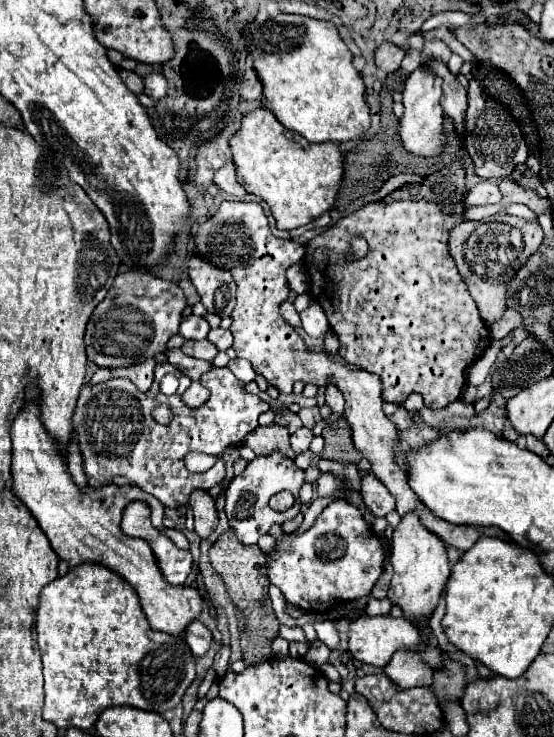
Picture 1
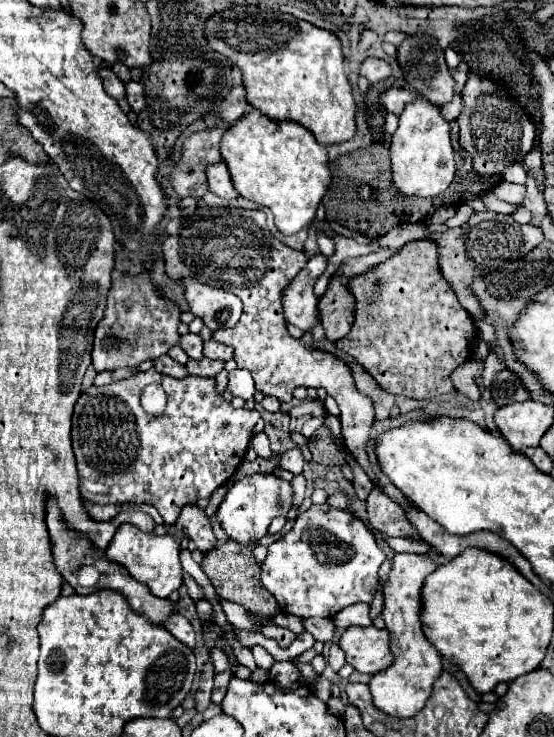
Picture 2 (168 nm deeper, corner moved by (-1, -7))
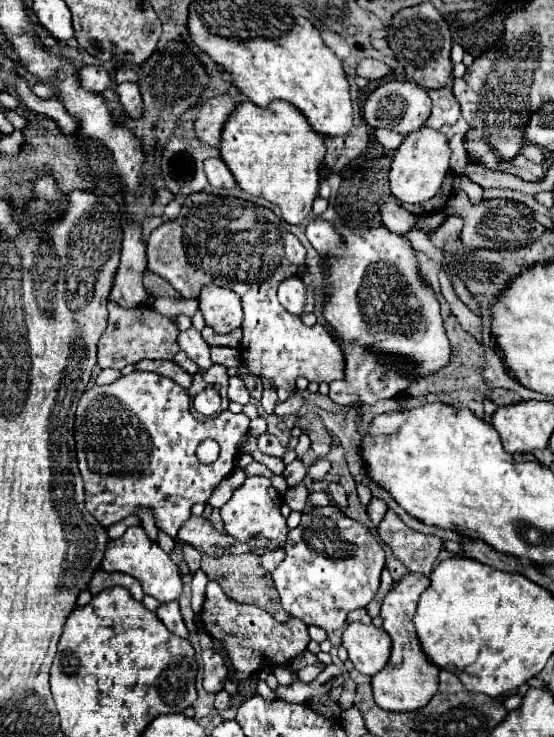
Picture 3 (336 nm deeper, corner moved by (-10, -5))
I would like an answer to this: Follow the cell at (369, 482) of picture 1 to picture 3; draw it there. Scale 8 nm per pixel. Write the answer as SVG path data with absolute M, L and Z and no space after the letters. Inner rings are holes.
M388 510L378 524L378 536L410 572L422 572L426 576L432 572L432 564L442 550L442 540L438 536L426 536L412 530L394 510Z

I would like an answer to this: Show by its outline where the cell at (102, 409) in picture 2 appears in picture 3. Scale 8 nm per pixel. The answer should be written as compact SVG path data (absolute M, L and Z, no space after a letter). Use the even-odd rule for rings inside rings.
M132 372L108 386L94 386L82 394L74 424L78 468L86 488L86 508L104 528L134 514L136 506L152 508L156 512L156 524L170 536L176 536L180 526L190 518L192 506L198 502L208 504L212 490L232 474L248 430L250 418L230 410L220 412L208 422L198 422L190 414L188 390L154 372ZM206 438L220 444L220 456L212 464L202 464L196 458L196 448Z

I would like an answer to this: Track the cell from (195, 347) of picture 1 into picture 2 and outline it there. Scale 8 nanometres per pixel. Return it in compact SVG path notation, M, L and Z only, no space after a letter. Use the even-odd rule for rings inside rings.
M209 358L189 360L187 362L187 372L189 372L189 376L215 378L223 370L223 366L225 366L225 362L221 362L221 360L209 360Z

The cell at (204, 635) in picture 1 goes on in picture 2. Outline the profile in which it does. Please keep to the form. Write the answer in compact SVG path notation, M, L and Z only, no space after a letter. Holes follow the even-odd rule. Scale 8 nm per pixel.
M171 614L171 616L165 620L163 626L165 626L179 642L187 644L189 648L195 646L195 632L193 632L193 628L191 628L191 624L187 622L185 616L181 616L181 614Z

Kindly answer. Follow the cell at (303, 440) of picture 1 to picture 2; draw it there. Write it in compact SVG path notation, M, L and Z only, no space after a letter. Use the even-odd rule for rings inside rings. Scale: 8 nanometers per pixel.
M293 448L281 456L281 468L291 474L301 474L303 464L305 464L305 460L303 460L303 454L299 448Z

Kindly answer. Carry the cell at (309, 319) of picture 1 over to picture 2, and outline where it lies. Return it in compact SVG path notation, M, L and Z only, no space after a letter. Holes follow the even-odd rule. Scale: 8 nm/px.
M313 256L307 266L289 282L289 288L283 290L281 306L285 322L309 332L317 322L317 298L313 292L315 280L323 274L327 266L325 256Z

